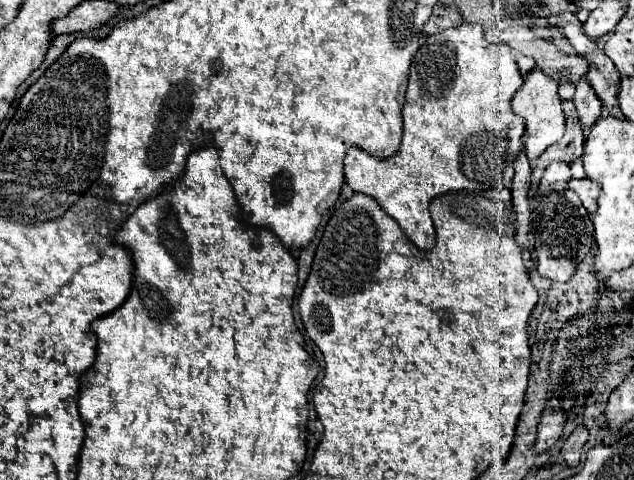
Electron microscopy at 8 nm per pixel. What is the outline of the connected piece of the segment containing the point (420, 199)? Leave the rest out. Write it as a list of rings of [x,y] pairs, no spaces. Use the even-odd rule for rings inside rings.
[[[462,24],[458,28],[450,28],[450,30],[444,30],[440,34],[434,34],[434,36],[426,36],[420,50],[416,52],[414,56],[414,64],[410,68],[410,76],[408,76],[408,92],[406,92],[406,102],[402,106],[402,118],[404,118],[404,130],[402,130],[402,144],[400,144],[400,150],[388,158],[388,160],[378,160],[378,158],[372,158],[370,154],[366,154],[364,150],[360,148],[350,148],[346,152],[346,158],[344,158],[344,180],[346,184],[354,190],[354,192],[360,192],[360,194],[366,194],[366,196],[372,196],[378,206],[398,222],[398,226],[402,228],[402,232],[408,236],[408,240],[420,248],[422,252],[434,248],[436,244],[436,234],[434,234],[434,226],[432,226],[432,218],[428,214],[428,204],[436,198],[436,196],[442,196],[446,192],[456,192],[456,190],[490,190],[490,188],[502,188],[506,186],[512,176],[514,176],[514,160],[516,160],[516,154],[522,146],[522,136],[524,136],[524,120],[520,116],[516,116],[512,112],[512,98],[514,98],[514,92],[518,92],[518,88],[522,86],[522,76],[518,72],[518,66],[516,66],[516,60],[514,60],[514,54],[512,54],[512,48],[510,46],[494,46],[490,44],[486,38],[484,38],[484,32],[482,32],[482,26],[480,24]]]

